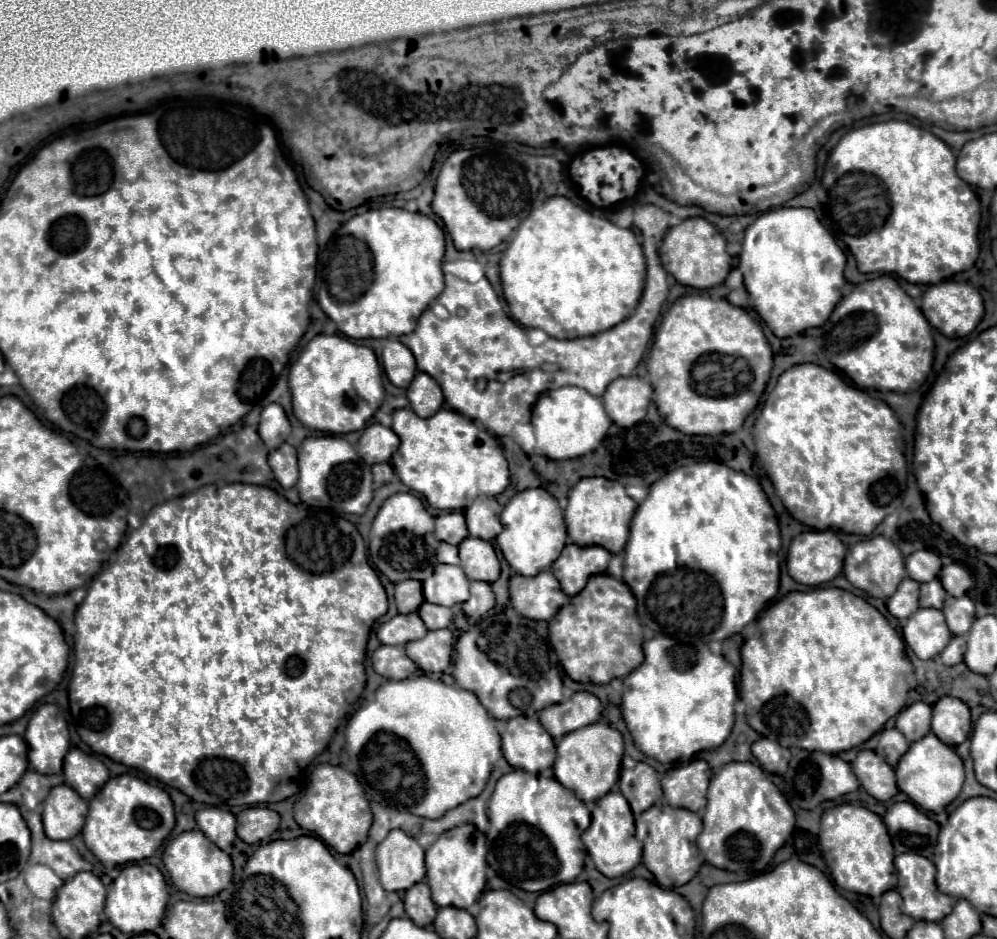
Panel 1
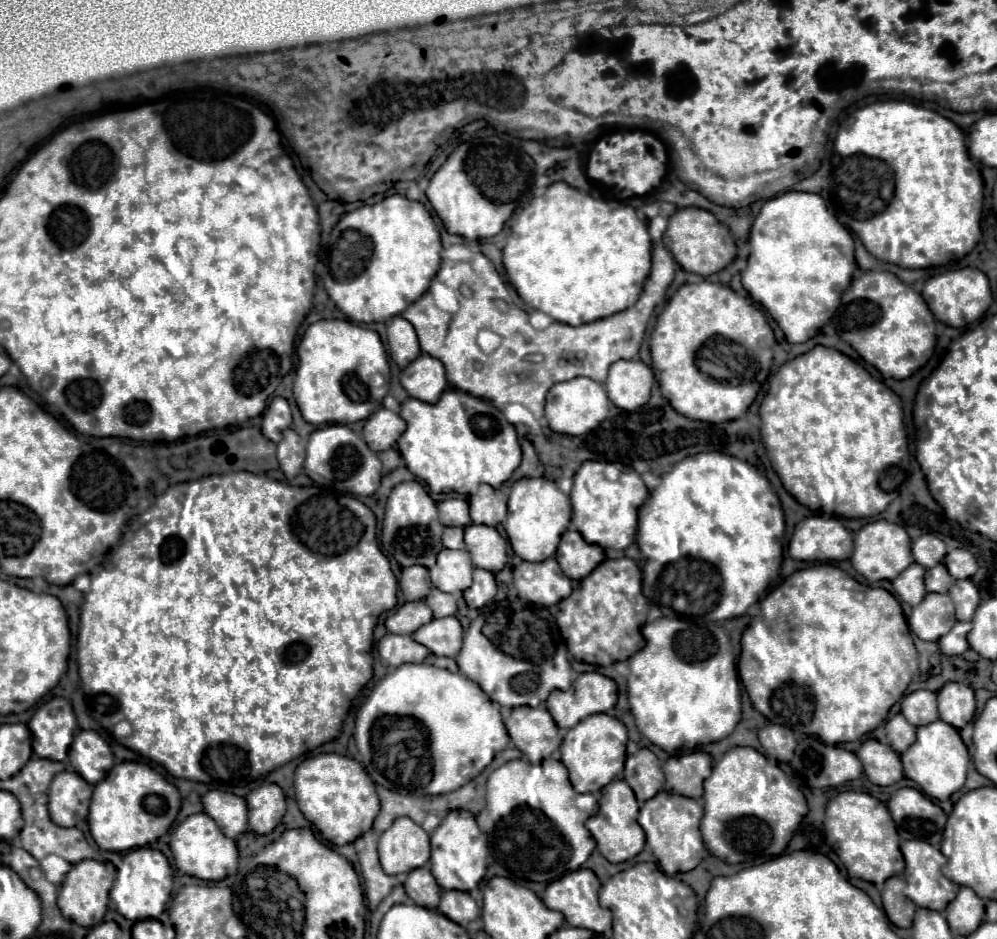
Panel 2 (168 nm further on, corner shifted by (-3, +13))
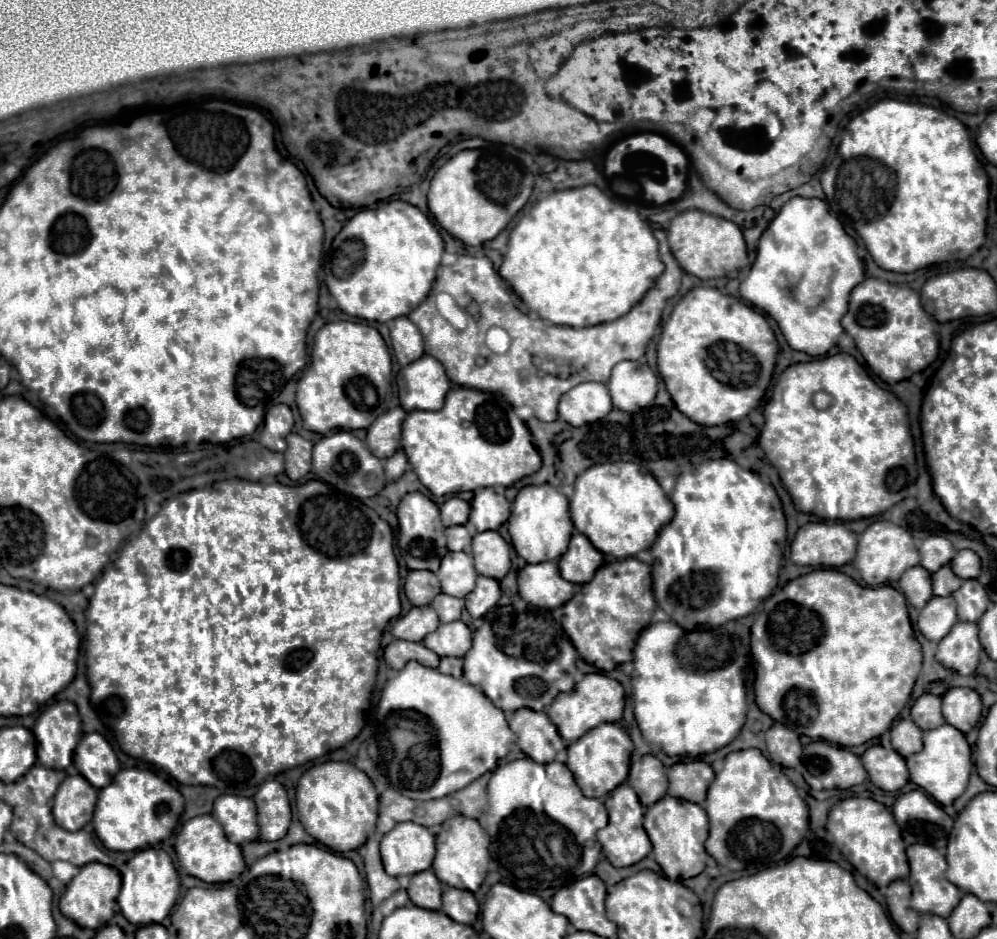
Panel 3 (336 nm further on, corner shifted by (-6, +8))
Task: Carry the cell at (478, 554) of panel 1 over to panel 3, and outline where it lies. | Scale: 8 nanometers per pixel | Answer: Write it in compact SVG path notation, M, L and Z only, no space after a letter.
M484 531L472 539L474 567L480 575L492 579L504 579L510 569L510 545L500 537L498 531Z

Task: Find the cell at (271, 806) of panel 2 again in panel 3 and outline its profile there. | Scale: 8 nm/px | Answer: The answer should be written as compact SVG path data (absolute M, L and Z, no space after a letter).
M270 779L264 781L254 795L256 807L258 807L258 827L260 827L260 839L262 841L278 841L286 835L292 811L288 803L286 789Z

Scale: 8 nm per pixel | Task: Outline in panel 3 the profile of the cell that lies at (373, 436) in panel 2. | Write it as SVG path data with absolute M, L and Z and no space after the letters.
M396 407L392 411L382 413L370 427L366 437L366 447L376 455L378 459L386 459L394 455L394 451L400 447L400 429L402 419L406 417L406 411L402 407Z

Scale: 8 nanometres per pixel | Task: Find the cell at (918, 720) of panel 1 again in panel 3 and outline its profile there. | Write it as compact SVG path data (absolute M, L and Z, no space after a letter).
M924 693L910 707L910 717L924 731L926 729L936 729L936 727L944 725L944 715L942 715L940 707L942 707L942 699L938 695Z

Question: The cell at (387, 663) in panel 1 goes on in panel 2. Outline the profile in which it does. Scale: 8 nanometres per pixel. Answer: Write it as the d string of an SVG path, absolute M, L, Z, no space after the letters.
M387 634L379 640L379 656L391 668L397 668L405 662L423 662L429 654L431 652L411 636Z

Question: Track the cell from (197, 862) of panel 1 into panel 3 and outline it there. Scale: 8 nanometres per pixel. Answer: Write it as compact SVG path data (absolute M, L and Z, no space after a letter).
M200 815L200 817L194 817L186 823L182 823L174 849L176 849L176 857L178 857L180 867L188 875L192 875L196 879L202 879L206 883L234 881L242 875L242 871L246 867L240 847L226 839L226 835L222 831L222 825L212 815Z

